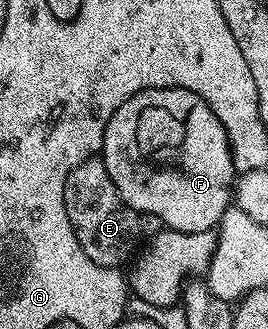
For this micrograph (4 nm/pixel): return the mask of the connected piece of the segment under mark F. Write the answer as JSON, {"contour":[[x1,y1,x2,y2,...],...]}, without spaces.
{"contour":[[144,89,131,95,131,99,123,102,119,111,115,111,115,115,111,115,105,128,105,138,101,140,99,156,107,167,107,175,111,177,111,183,115,183,115,191,120,195,122,203,132,207,137,214,151,212,153,215,159,215,166,229,174,229,179,232,216,230,221,224,221,217,225,210,230,208,231,190,235,185,235,170,233,168,233,152,229,146,229,136,223,123,219,123,219,119,211,111,209,104,202,97,186,89]]}

